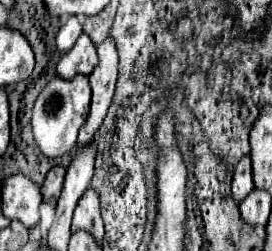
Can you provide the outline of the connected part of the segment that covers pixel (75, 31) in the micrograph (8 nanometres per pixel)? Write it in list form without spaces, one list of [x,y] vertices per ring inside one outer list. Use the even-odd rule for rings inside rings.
[[[71,16],[57,32],[57,48],[59,52],[67,52],[75,46],[77,38],[81,36],[83,32],[83,26],[81,26],[81,20],[77,16]]]

